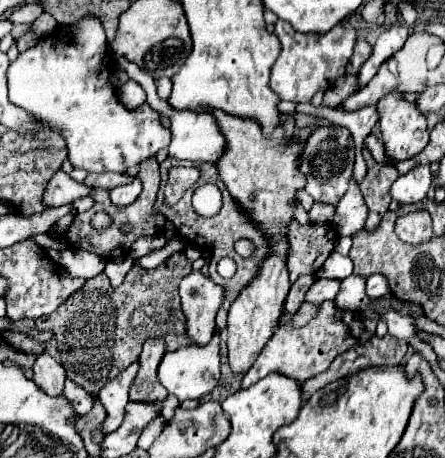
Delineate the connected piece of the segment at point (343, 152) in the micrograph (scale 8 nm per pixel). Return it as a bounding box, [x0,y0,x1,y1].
[301,126,355,206]

